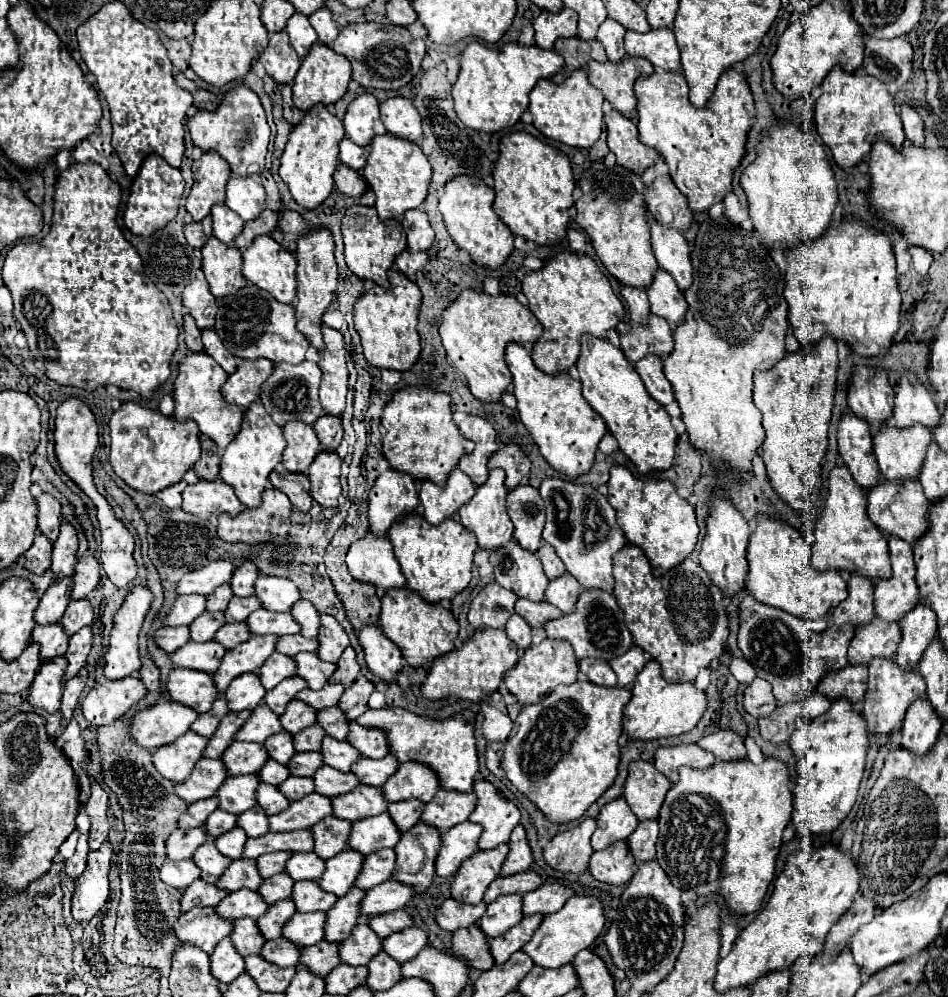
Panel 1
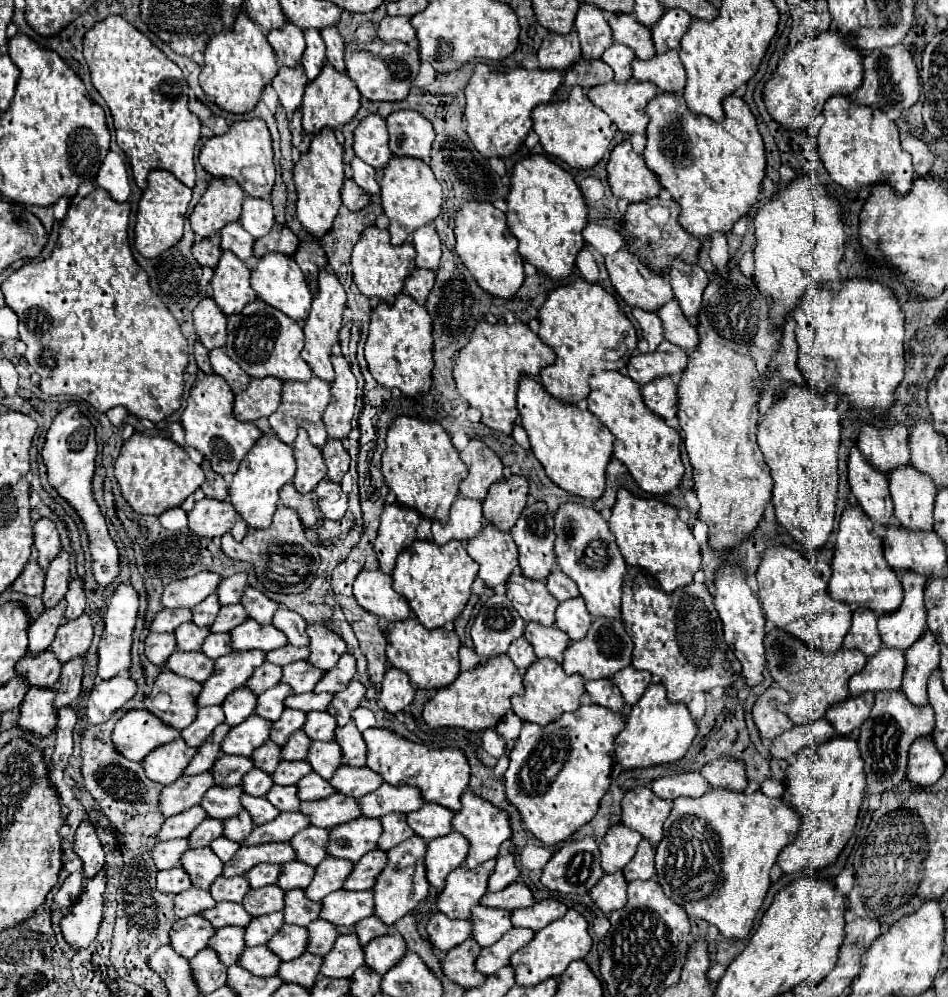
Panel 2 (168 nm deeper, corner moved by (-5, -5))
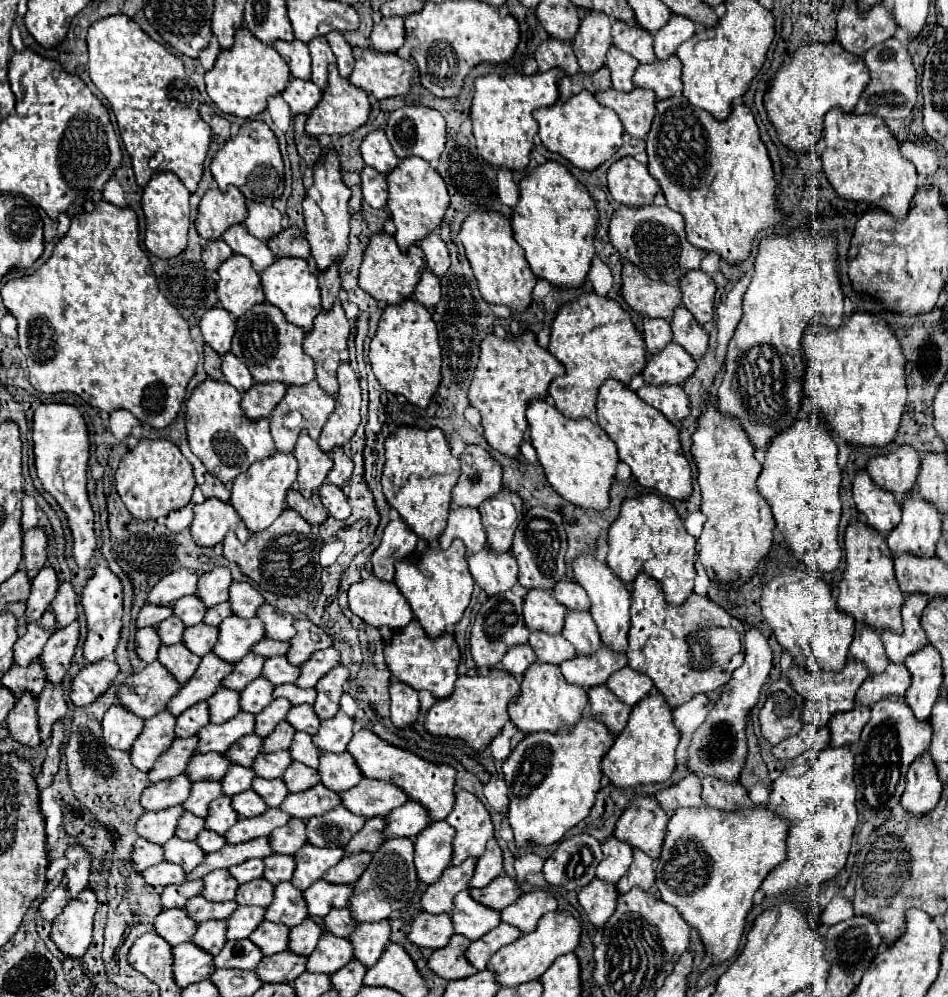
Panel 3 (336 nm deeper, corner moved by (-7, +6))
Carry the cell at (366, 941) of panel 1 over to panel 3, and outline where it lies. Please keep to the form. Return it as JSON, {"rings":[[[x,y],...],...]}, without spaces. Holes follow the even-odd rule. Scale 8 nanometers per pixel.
{"rings":[[[322,932],[316,950],[308,956],[308,972],[324,972],[324,974],[332,974],[336,970],[340,970],[344,964],[348,964],[352,960],[352,942],[348,938],[342,936],[332,936],[332,932]]]}

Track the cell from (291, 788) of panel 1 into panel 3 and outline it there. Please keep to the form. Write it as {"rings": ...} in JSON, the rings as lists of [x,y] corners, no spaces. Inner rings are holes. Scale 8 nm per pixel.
{"rings":[[[256,778],[256,780],[252,782],[252,790],[258,792],[258,794],[264,798],[264,802],[266,802],[268,806],[274,806],[274,808],[276,808],[278,804],[282,804],[284,798],[288,796],[288,786],[284,784],[282,778],[274,778],[274,780]]]}

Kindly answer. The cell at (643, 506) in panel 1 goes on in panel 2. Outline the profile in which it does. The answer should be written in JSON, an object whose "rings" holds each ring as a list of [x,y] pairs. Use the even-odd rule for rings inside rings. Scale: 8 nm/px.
{"rings":[[[620,489],[608,525],[626,565],[648,571],[664,593],[672,593],[692,583],[694,573],[700,569],[700,547],[690,527],[680,519],[676,507],[656,499],[638,499],[626,489]]]}

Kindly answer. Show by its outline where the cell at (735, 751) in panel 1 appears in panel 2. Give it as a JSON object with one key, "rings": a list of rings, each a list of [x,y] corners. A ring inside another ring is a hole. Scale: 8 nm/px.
{"rings":[[[716,759],[714,763],[702,767],[700,771],[702,771],[702,777],[708,781],[708,785],[714,789],[720,787],[720,789],[742,793],[748,787],[746,775],[738,759],[726,759],[726,761]]]}

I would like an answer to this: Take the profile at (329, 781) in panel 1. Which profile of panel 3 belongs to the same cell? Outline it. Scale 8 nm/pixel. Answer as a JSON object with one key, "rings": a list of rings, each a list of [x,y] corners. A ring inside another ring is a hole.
{"rings":[[[292,762],[292,766],[282,776],[290,792],[304,792],[320,782],[320,774],[314,768],[308,768],[300,762]]]}

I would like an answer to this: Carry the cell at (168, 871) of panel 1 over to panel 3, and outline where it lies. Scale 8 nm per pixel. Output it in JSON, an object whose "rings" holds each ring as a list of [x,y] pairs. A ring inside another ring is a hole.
{"rings":[[[160,862],[148,870],[144,870],[144,878],[148,884],[156,888],[164,888],[170,884],[184,884],[186,882],[186,872],[178,864],[172,862]]]}

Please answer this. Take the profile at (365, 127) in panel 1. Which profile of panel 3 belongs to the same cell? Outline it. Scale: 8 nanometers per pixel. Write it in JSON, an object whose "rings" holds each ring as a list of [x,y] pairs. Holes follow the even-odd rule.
{"rings":[[[382,128],[372,130],[360,146],[364,164],[376,168],[380,174],[388,174],[398,164],[398,156],[392,152],[392,146],[388,144],[386,132]]]}

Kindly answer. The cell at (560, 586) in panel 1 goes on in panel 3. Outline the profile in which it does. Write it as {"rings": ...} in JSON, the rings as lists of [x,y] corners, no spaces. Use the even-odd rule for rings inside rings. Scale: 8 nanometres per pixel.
{"rings":[[[566,612],[562,634],[574,644],[578,654],[592,654],[600,646],[600,634],[590,612]]]}

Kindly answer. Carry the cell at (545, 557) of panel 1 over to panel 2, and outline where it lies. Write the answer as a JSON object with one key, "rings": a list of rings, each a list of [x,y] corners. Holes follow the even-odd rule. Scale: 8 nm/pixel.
{"rings":[[[558,569],[552,571],[550,579],[546,579],[546,587],[558,601],[568,601],[568,599],[580,597],[580,591],[578,591],[576,583],[570,577],[562,575]]]}

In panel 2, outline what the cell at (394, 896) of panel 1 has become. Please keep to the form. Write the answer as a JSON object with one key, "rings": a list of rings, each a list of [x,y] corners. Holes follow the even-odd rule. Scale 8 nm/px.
{"rings":[[[334,891],[330,895],[326,895],[326,899],[322,899],[322,909],[320,909],[320,919],[342,927],[342,925],[354,925],[358,923],[358,919],[370,917],[374,907],[374,899],[370,895],[370,891]]]}

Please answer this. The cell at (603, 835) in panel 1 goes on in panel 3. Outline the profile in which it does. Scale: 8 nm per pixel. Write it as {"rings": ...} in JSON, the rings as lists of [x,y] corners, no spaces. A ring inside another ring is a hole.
{"rings":[[[610,836],[602,844],[602,852],[604,852],[604,858],[598,864],[596,876],[606,882],[616,884],[626,874],[630,862],[632,862],[632,846]]]}

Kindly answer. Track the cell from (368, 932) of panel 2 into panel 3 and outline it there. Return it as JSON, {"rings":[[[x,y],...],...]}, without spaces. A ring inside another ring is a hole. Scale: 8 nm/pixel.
{"rings":[[[340,908],[340,910],[332,910],[324,918],[324,924],[326,924],[326,930],[336,936],[350,936],[360,922],[352,920],[350,908]]]}

